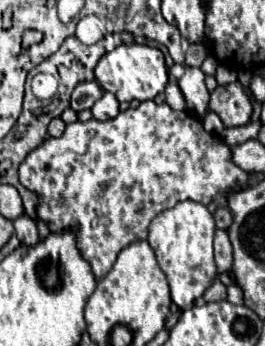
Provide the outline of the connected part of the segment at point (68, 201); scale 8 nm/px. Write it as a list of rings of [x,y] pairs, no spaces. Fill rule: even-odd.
[[[142,101],[136,109],[126,109],[112,121],[76,121],[66,125],[62,137],[46,137],[22,161],[20,183],[38,195],[36,215],[48,223],[50,231],[76,229],[80,255],[92,265],[92,273],[100,281],[126,245],[146,239],[148,225],[158,213],[184,199],[208,205],[210,199],[228,189],[246,187],[248,173],[232,163],[230,147],[216,133],[208,133],[200,119],[190,117],[186,111],[174,111],[166,103]]]

